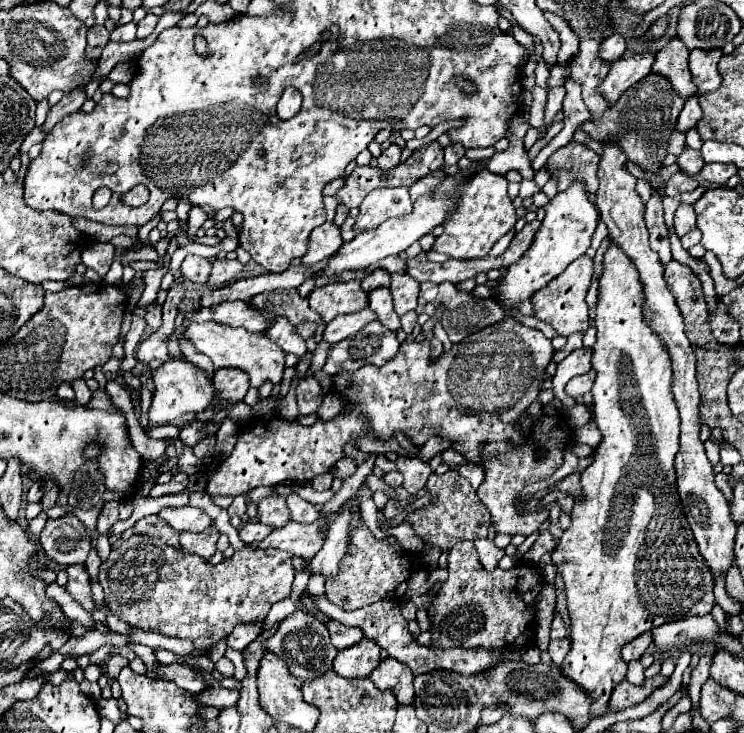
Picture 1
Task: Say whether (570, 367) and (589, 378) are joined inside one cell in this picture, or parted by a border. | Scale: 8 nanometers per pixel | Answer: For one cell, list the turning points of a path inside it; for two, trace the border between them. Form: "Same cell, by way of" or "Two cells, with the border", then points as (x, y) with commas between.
Two cells, with the border (576, 399), (565, 392), (565, 387), (572, 378), (576, 376), (585, 375), (589, 371), (591, 371), (591, 369)

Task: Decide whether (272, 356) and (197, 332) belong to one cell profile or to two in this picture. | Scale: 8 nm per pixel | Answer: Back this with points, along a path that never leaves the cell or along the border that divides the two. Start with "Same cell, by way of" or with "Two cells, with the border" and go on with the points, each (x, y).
Same cell, by way of (234, 350)

